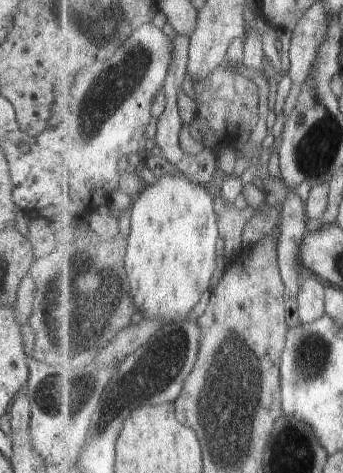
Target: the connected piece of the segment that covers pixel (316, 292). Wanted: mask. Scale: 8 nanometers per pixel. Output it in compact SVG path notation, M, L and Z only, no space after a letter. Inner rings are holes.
M314 277L303 282L298 299L298 314L302 321L315 322L327 315L327 289Z

